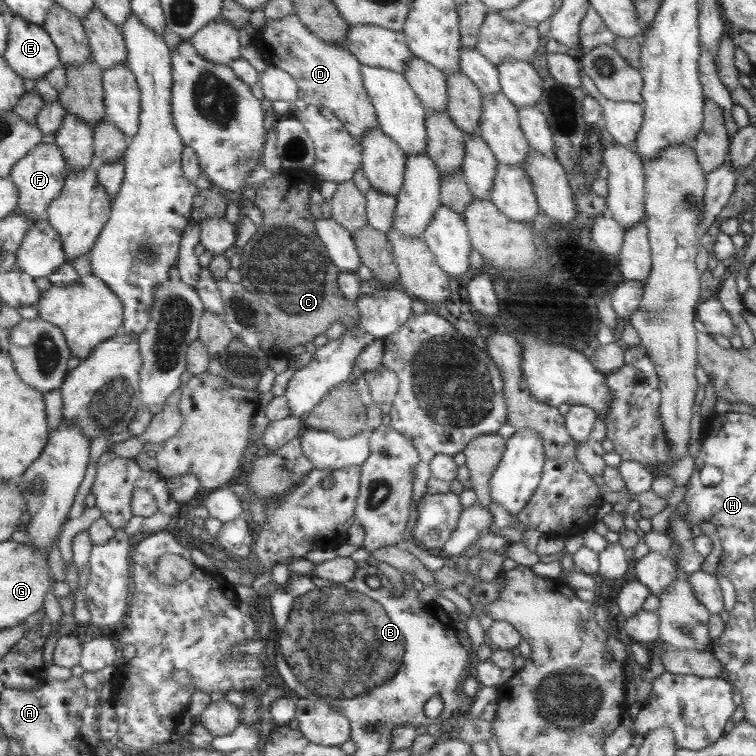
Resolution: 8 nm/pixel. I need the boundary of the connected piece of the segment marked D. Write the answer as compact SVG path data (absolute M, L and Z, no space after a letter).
M296 14L282 19L267 18L265 25L255 31L252 38L256 50L266 62L270 61L270 64L278 65L293 75L298 82L298 95L303 100L309 105L331 109L360 145L366 132L381 127L375 105L364 84L363 64L347 46L320 39Z

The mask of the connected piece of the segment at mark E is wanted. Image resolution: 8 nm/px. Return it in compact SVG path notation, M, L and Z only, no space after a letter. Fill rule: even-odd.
M14 16L4 57L19 76L36 81L63 66L58 46L40 24Z

